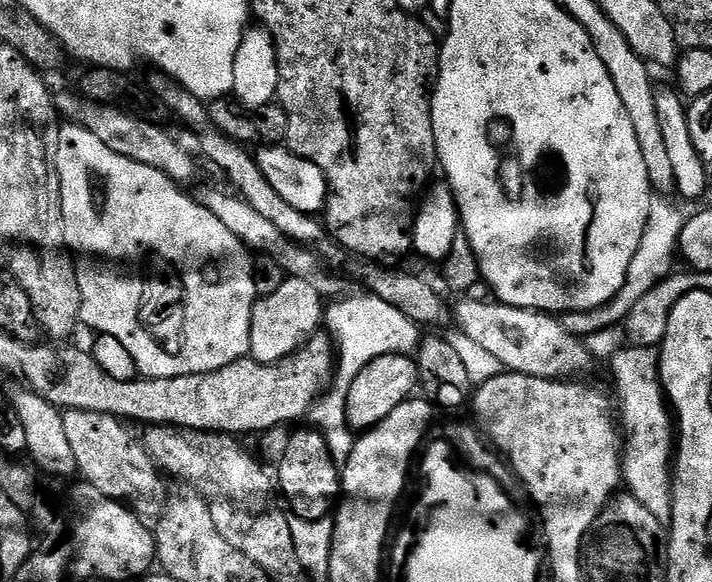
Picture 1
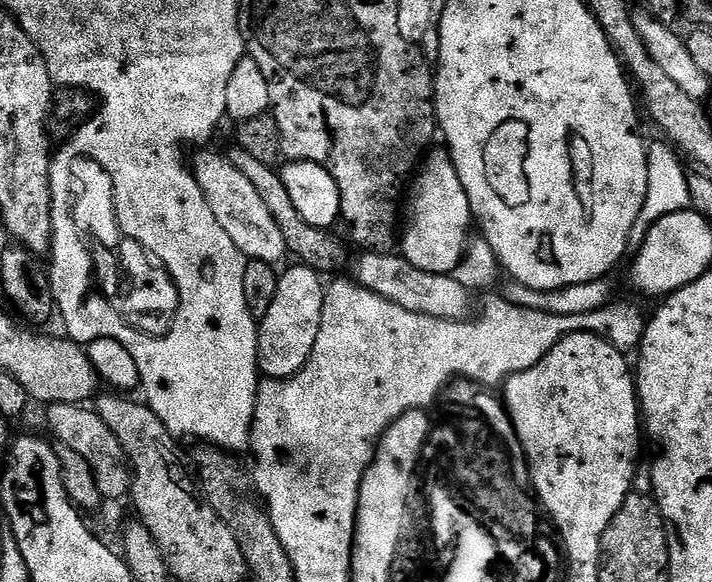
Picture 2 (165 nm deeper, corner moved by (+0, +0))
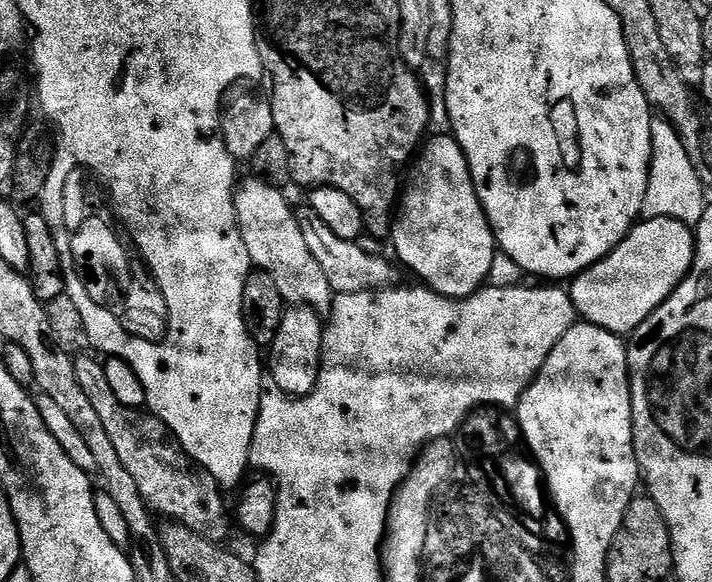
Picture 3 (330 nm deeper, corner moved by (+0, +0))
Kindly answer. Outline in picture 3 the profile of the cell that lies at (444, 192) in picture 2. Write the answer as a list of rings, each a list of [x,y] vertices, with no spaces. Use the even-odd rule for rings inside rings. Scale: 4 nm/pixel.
[[[445,132],[425,141],[411,168],[407,173],[408,180],[406,176],[402,184],[390,233],[390,241],[396,247],[395,259],[401,265],[404,263],[414,275],[421,276],[424,279],[421,281],[440,296],[463,298],[479,292],[488,279],[490,262],[498,251],[498,245],[480,205],[465,152],[458,146],[456,138]]]

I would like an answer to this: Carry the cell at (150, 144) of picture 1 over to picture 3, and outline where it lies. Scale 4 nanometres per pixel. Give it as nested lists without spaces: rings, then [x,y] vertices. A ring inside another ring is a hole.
[[[259,178],[251,179],[241,179],[236,185],[236,217],[253,265],[274,278],[285,305],[307,306],[321,314],[331,312],[332,287],[322,266],[318,266],[318,258],[314,258],[310,246],[306,246],[306,237],[302,234],[302,226],[298,226],[293,205],[288,205],[277,185]]]

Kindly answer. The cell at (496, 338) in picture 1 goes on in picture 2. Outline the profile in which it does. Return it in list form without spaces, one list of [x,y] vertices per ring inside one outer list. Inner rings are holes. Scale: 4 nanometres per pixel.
[[[386,252],[360,254],[356,260],[354,280],[360,287],[414,314],[433,316],[443,320],[467,320],[470,316],[468,312],[470,293],[456,281],[455,275],[443,276],[442,274],[430,274],[426,270],[418,270],[418,266],[414,266],[400,254]]]

